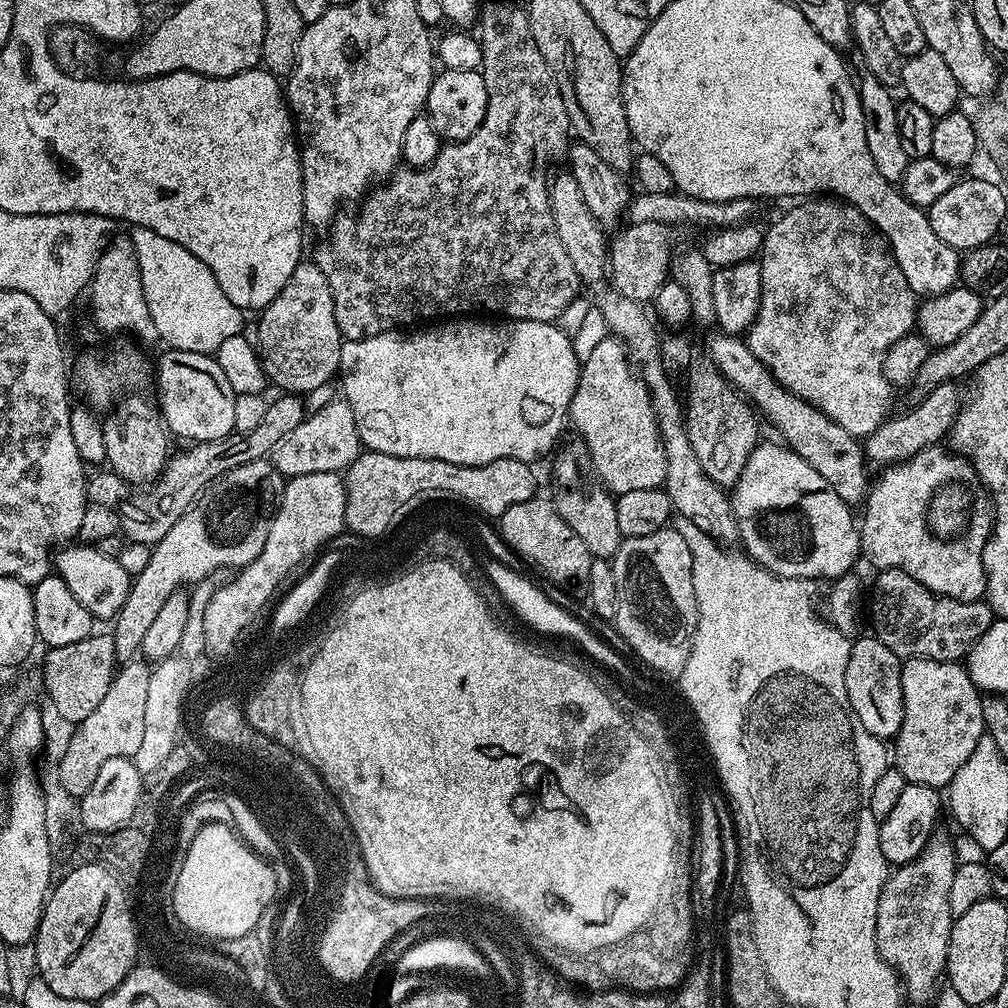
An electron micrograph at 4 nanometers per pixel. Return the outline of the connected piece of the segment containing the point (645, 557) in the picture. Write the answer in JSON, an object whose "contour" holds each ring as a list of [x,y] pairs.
{"contour":[[[672,526],[654,534],[642,534],[642,538],[626,536],[623,537],[610,563],[614,570],[614,587],[618,590],[618,606],[614,621],[617,634],[632,647],[633,654],[642,663],[649,664],[654,671],[661,672],[664,676],[679,677],[692,649],[692,639],[698,622],[692,559],[690,546],[686,546],[686,538],[682,538],[682,534],[678,534]]]}

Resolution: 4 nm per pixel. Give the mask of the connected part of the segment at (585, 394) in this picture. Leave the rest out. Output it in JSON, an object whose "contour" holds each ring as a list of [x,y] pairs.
{"contour":[[[608,334],[605,340],[595,347],[595,351],[591,352],[591,357],[581,363],[578,386],[568,407],[568,420],[571,427],[573,424],[577,434],[584,439],[582,444],[587,455],[596,459],[595,475],[608,492],[619,494],[626,490],[650,490],[663,485],[666,478],[666,454],[660,441],[652,399],[637,369],[630,363],[625,345],[615,336]]]}

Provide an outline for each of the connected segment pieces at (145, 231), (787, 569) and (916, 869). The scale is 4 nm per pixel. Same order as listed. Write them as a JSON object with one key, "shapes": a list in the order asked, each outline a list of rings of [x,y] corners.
{"shapes":[[[[133,227],[130,237],[138,258],[138,269],[142,278],[142,289],[146,296],[147,309],[159,339],[168,348],[190,350],[191,352],[207,352],[215,354],[226,338],[241,334],[245,313],[226,294],[222,294],[222,286],[218,286],[218,278],[210,274],[210,266],[202,262],[202,258],[194,258],[186,246],[178,246],[178,242],[170,242],[170,238],[162,238],[162,234],[154,234],[149,228]]],[[[757,443],[730,492],[734,518],[740,531],[739,543],[745,548],[743,551],[760,567],[767,568],[776,576],[825,576],[826,581],[832,582],[851,573],[855,569],[856,556],[858,560],[862,552],[858,524],[855,519],[852,521],[853,509],[844,504],[838,494],[834,494],[826,478],[822,478],[810,462],[783,443],[775,443]]],[[[933,838],[918,854],[918,858],[909,864],[899,865],[889,875],[884,884],[882,894],[878,898],[878,922],[876,923],[876,945],[878,954],[902,981],[907,999],[916,1004],[924,1004],[937,995],[938,985],[948,967],[948,947],[950,946],[950,930],[954,919],[950,910],[950,885],[954,883],[954,874],[958,867],[956,852],[948,840]]]]}

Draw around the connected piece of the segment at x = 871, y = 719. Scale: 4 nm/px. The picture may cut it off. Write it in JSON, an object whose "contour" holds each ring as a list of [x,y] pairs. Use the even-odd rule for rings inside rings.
{"contour":[[[873,634],[852,640],[850,662],[846,662],[846,698],[858,714],[858,722],[870,730],[878,739],[891,741],[898,734],[904,717],[902,702],[902,660],[889,647],[884,646]]]}

